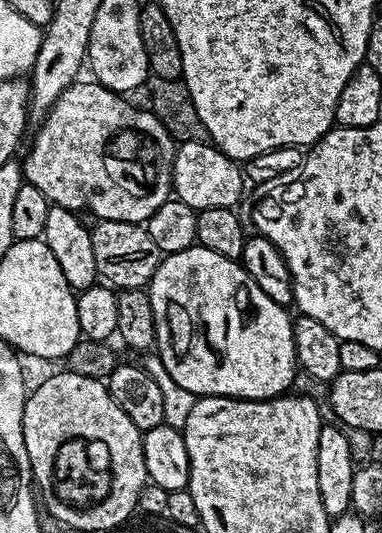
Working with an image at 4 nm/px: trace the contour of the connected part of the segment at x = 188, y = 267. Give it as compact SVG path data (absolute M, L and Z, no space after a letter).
M198 243L191 246L190 249L185 251L177 251L176 253L166 254L162 258L159 266L156 269L156 273L152 276L151 282L149 284L149 292L152 299L152 309L153 309L153 323L156 329L156 339L154 348L159 351L159 361L163 364L163 369L165 372L171 376L171 381L175 385L180 385L187 393L195 393L194 395L202 395L205 397L239 397L242 401L267 401L271 397L281 397L288 392L287 389L295 381L295 373L297 374L297 362L295 360L295 326L293 324L292 314L287 314L288 310L282 305L273 303L273 299L269 299L269 295L265 295L265 291L261 291L261 287L257 287L257 283L253 283L253 279L248 273L246 273L239 261L234 261L233 259L225 259L225 255L217 255L217 251L209 251L204 245Z

